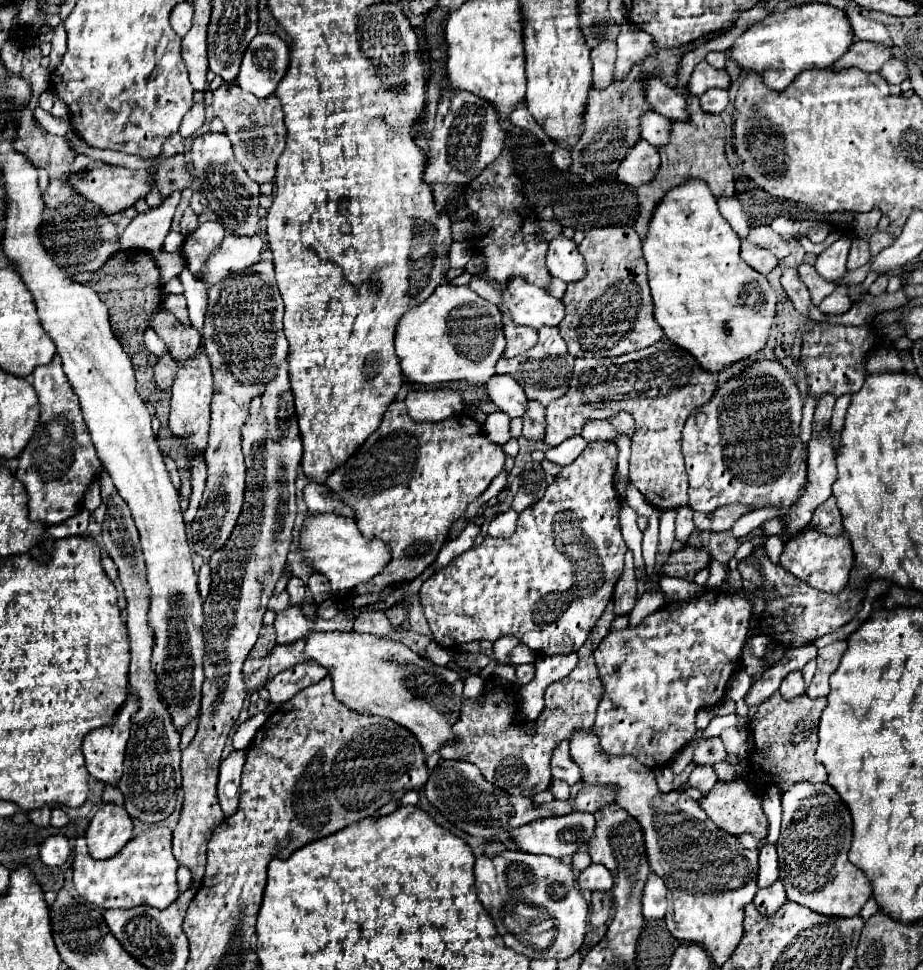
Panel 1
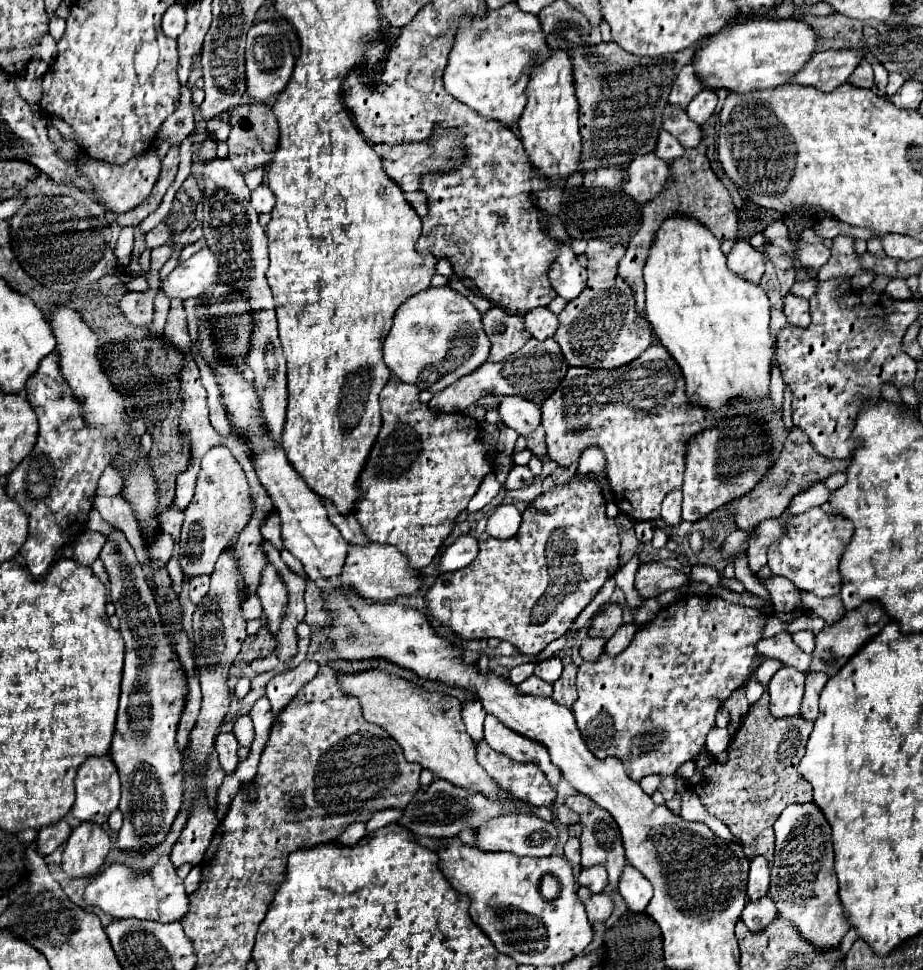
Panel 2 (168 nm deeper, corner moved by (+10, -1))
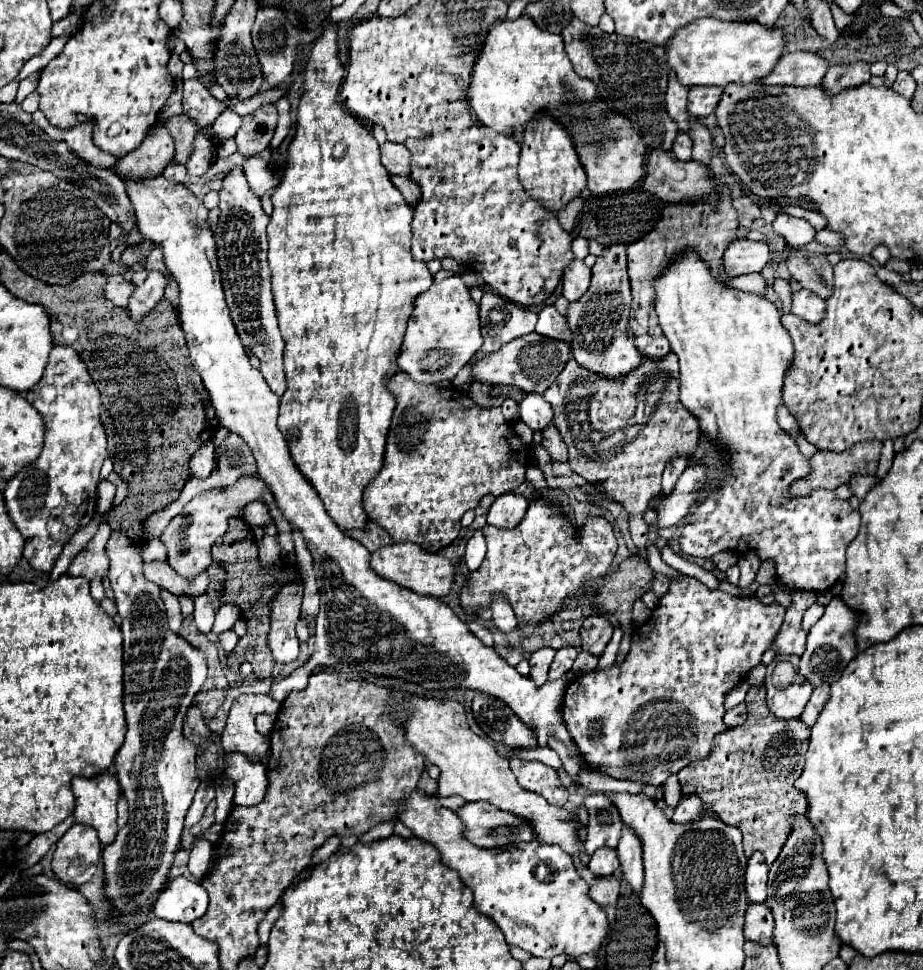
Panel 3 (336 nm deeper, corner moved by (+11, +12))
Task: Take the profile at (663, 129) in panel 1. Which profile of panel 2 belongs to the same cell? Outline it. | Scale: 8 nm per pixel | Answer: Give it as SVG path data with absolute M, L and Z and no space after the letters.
M660 130L660 138L656 140L654 154L660 160L674 160L674 158L678 158L678 156L684 154L684 146L672 134L668 134L666 130Z

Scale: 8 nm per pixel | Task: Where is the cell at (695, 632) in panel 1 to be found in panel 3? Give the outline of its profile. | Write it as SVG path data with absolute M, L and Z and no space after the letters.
M679 577L679 579L671 579L669 591L661 597L657 609L653 611L651 619L637 627L631 639L631 651L625 657L623 665L613 665L607 671L591 671L591 673L583 673L577 681L573 681L565 693L565 701L563 701L563 721L567 725L567 731L571 733L571 739L577 745L577 751L581 755L581 759L597 769L603 771L609 777L615 779L629 779L629 781L641 781L645 785L663 785L667 781L669 775L679 773L679 769L707 759L713 747L713 739L715 735L727 731L727 725L723 723L723 715L725 715L725 697L727 693L737 687L741 681L745 681L747 673L761 663L763 653L771 647L771 641L775 641L775 633L779 633L781 623L785 617L785 609L779 603L771 603L771 605L763 605L759 599L755 597L733 597L729 593L723 591L711 591L707 589L703 583L699 583L693 577Z

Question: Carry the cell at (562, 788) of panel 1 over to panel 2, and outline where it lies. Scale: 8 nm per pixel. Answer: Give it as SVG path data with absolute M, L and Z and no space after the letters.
M574 794L568 796L564 802L570 810L574 810L580 816L582 822L582 836L580 836L580 852L582 852L582 866L590 868L596 864L602 864L608 870L608 886L612 890L618 888L620 882L620 874L626 866L626 858L624 858L624 846L622 846L622 836L618 830L618 824L614 822L614 818L604 812L598 804L594 804L588 796L584 794Z

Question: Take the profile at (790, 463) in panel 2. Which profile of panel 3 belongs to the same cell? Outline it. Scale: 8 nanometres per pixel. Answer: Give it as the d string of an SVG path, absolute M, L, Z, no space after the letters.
M861 441L843 453L817 451L809 459L811 475L807 479L795 481L791 493L805 495L811 489L819 487L835 491L839 485L849 483L853 475L875 475L881 457L881 447L881 441Z

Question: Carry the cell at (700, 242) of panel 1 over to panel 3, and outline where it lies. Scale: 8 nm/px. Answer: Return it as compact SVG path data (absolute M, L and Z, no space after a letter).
M685 251L681 253L675 263L659 277L655 279L655 291L657 291L657 315L659 315L659 325L665 333L665 337L671 343L671 351L679 357L679 389L681 389L681 405L685 405L685 409L699 419L699 429L701 429L701 437L705 437L707 441L719 445L719 449L727 451L727 461L729 461L729 471L721 477L721 485L717 489L715 497L707 497L703 503L699 503L693 513L687 515L685 525L681 529L681 537L679 537L679 545L681 551L689 557L703 557L709 559L719 551L733 551L733 553L747 553L747 551L757 551L761 561L773 559L775 563L775 571L777 571L777 581L789 589L803 589L803 591L815 591L815 593L823 593L827 589L831 589L839 575L845 571L845 551L849 547L849 543L857 537L859 533L859 525L861 525L861 515L853 513L855 509L849 505L849 501L839 501L835 497L833 491L811 491L805 497L791 497L789 495L789 487L793 481L807 477L807 473L811 473L811 465L809 459L799 451L797 443L779 427L777 423L777 407L783 403L781 399L781 389L783 389L783 377L787 375L787 369L791 367L793 361L793 345L791 345L791 337L789 333L783 329L781 325L781 313L777 311L777 307L767 301L763 295L755 295L755 293L745 293L745 291L735 291L731 287L725 287L723 283L715 281L707 269L707 265L697 257L695 251Z

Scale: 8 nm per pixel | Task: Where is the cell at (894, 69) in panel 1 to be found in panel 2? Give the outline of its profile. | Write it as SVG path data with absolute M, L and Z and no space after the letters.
M862 60L862 64L852 72L852 78L848 78L848 82L858 88L872 88L874 86L872 66L866 60Z

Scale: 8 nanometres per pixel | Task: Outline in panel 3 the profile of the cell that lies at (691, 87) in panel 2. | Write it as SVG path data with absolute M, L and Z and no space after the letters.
M677 77L669 79L667 95L665 95L665 107L669 117L677 123L681 133L689 133L691 129L691 115L687 113L687 87L683 87Z

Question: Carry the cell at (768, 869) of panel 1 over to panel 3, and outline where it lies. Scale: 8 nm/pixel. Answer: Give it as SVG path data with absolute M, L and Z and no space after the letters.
M753 853L745 873L745 889L751 903L763 903L767 899L767 871L769 867L763 853Z

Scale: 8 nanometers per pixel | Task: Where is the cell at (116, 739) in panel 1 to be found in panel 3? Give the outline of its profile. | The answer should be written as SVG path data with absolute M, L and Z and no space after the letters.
M109 771L91 779L75 777L73 793L77 799L75 821L89 825L97 831L101 849L115 841L117 833L117 801L121 795L119 781Z

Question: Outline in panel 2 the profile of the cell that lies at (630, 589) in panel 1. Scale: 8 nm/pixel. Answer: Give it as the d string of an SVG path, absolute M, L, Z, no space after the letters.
M610 604L602 612L598 612L588 628L588 636L600 636L600 638L610 638L622 624L622 606L620 604Z

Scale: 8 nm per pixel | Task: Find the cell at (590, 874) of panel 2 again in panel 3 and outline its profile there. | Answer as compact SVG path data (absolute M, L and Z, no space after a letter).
M599 849L593 853L591 861L589 861L589 869L597 875L597 877L605 877L605 875L613 875L615 869L619 867L619 857L615 849Z

